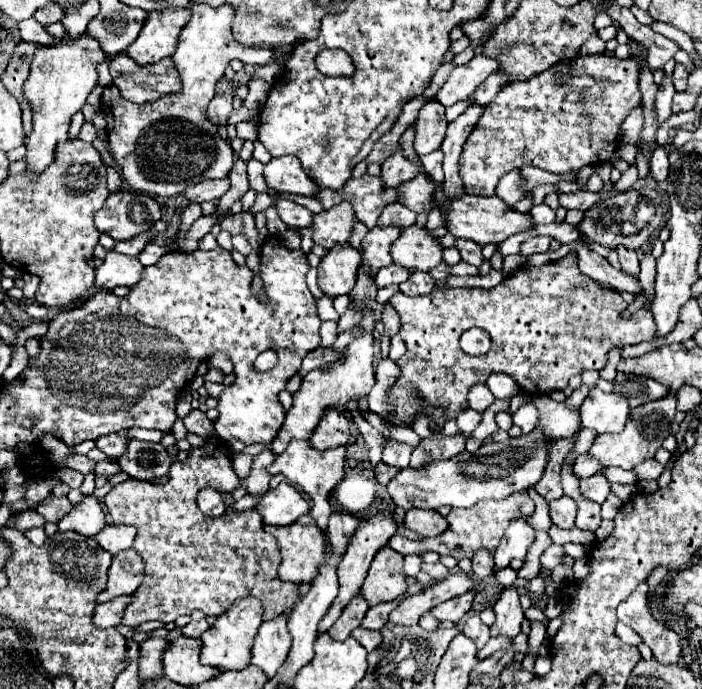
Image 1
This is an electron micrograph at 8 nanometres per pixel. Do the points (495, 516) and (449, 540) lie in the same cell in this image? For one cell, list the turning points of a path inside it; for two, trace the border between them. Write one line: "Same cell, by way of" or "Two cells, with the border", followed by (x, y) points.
Same cell, by way of (473, 536)

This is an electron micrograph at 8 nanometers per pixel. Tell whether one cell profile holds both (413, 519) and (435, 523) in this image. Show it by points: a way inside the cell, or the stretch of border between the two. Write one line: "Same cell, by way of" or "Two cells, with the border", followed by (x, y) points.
Same cell, by way of (424, 519)

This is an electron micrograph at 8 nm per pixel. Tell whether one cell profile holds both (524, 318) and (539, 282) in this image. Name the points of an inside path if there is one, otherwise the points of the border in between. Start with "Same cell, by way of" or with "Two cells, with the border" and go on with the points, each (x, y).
Same cell, by way of (546, 306)

